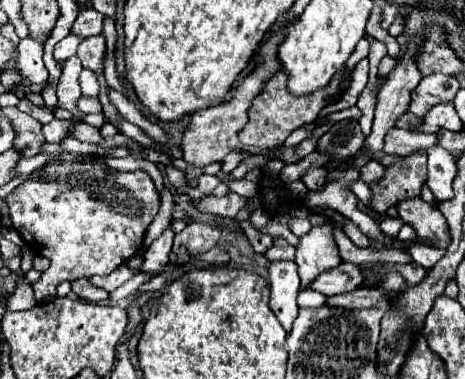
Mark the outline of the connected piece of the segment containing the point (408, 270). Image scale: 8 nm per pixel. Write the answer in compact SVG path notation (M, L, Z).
M394 264L394 268L398 268L398 272L402 272L402 276L406 276L406 284L414 286L414 284L420 284L426 276L426 270L418 264Z

